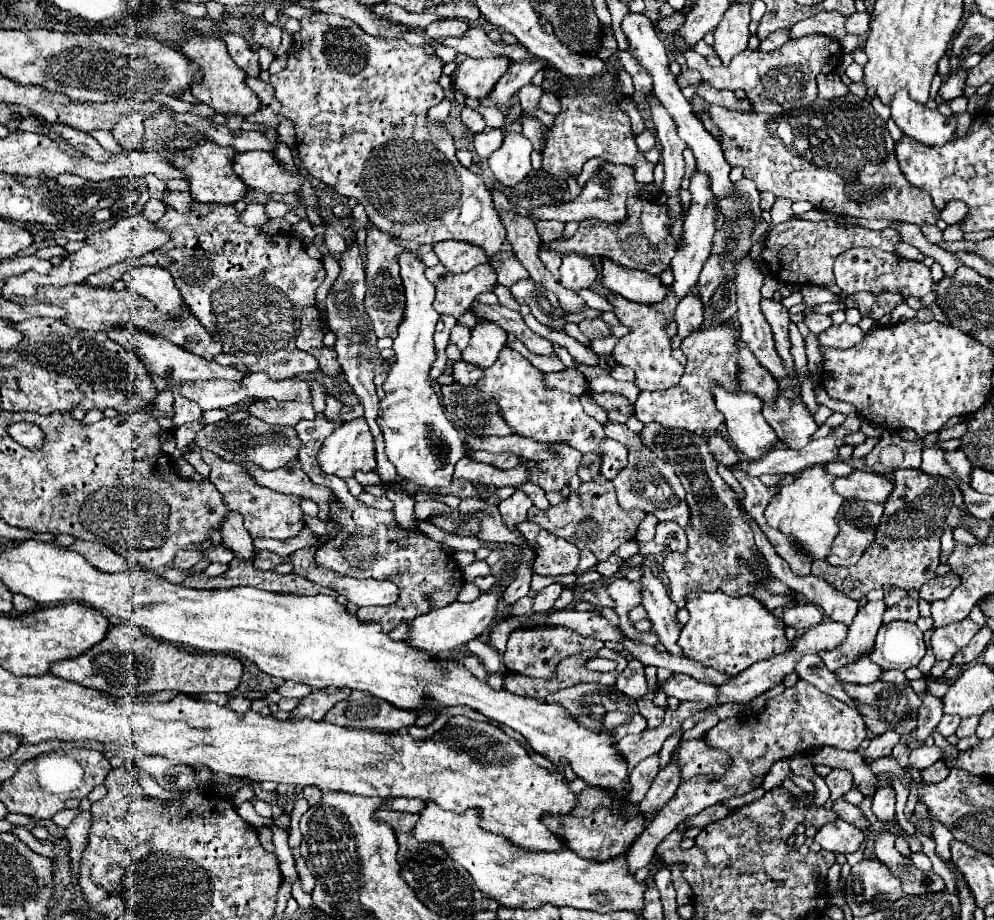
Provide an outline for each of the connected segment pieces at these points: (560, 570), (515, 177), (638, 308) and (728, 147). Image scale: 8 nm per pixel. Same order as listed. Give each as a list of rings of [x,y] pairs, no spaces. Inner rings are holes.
[[[524,521],[518,525],[518,531],[526,537],[528,543],[536,545],[536,561],[534,561],[534,573],[538,575],[566,575],[574,573],[578,567],[580,551],[576,545],[556,537],[548,535],[548,531],[542,531],[542,527]]]
[[[514,131],[506,133],[502,147],[488,157],[494,177],[506,187],[520,183],[532,169],[530,165],[532,151],[534,147],[530,139],[524,137],[524,133],[514,133]]]
[[[606,293],[606,299],[614,305],[614,313],[620,319],[620,323],[630,327],[630,333],[626,337],[622,337],[618,341],[618,345],[614,347],[612,355],[614,355],[616,363],[634,369],[634,373],[638,377],[638,389],[642,389],[642,391],[648,391],[648,389],[658,391],[658,389],[668,389],[668,387],[678,385],[682,379],[684,367],[672,357],[670,337],[664,331],[664,317],[660,313],[656,313],[654,309],[650,309],[648,305],[626,301],[614,293]]]
[[[848,93],[842,99],[816,99],[808,109],[794,109],[780,115],[742,115],[720,105],[710,105],[698,95],[690,103],[696,107],[706,107],[708,117],[720,131],[724,159],[730,163],[730,167],[742,167],[744,177],[754,181],[760,193],[770,191],[776,197],[786,197],[790,201],[808,201],[814,209],[826,213],[906,221],[918,227],[936,225],[940,219],[940,209],[934,207],[932,199],[924,191],[914,189],[898,169],[894,141],[886,129],[886,123],[874,111],[868,99]]]

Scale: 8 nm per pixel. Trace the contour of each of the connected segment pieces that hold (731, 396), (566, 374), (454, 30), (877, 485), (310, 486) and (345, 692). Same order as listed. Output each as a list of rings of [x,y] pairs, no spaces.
[[[714,387],[714,399],[716,399],[716,407],[718,411],[726,417],[726,427],[728,427],[728,437],[734,443],[734,447],[748,459],[748,461],[756,461],[762,459],[766,453],[770,453],[778,439],[774,435],[774,429],[766,423],[764,415],[762,415],[762,401],[746,391],[740,393],[728,393],[724,389]]]
[[[576,367],[558,371],[558,373],[546,373],[544,375],[544,385],[548,389],[566,391],[570,395],[582,395],[588,389],[588,381],[584,379],[584,375]]]
[[[442,19],[438,23],[432,23],[426,27],[426,35],[430,39],[446,39],[446,37],[464,37],[470,25],[462,19]]]
[[[854,471],[846,477],[836,477],[832,481],[832,489],[844,499],[884,503],[886,495],[892,491],[892,479],[872,471]]]
[[[292,463],[278,471],[262,471],[260,467],[248,467],[248,465],[244,465],[244,467],[256,479],[258,485],[264,485],[278,493],[292,493],[292,495],[298,495],[304,499],[312,499],[320,509],[318,519],[328,521],[330,503],[334,501],[334,497],[332,497],[330,489],[326,489],[322,485],[314,485],[300,469],[300,463]]]
[[[326,687],[326,689],[314,689],[308,697],[304,697],[298,707],[292,711],[294,719],[312,719],[322,721],[324,715],[334,707],[338,701],[344,701],[350,697],[350,689],[338,689],[338,687]]]

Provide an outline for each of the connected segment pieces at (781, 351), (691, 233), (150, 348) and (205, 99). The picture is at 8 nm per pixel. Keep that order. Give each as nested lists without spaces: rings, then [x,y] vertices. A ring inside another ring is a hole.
[[[770,297],[770,299],[762,299],[762,313],[772,327],[778,355],[782,355],[782,361],[786,363],[786,369],[796,379],[796,369],[794,369],[794,363],[792,363],[792,357],[790,357],[790,339],[788,339],[790,315],[788,315],[788,309],[782,305],[782,301],[774,301]]]
[[[696,171],[690,177],[690,193],[692,193],[692,207],[686,211],[684,217],[684,227],[682,227],[682,241],[676,249],[676,255],[670,263],[672,273],[674,273],[674,283],[672,283],[672,291],[678,299],[686,297],[690,293],[690,289],[696,285],[698,275],[702,271],[702,265],[706,263],[706,259],[710,257],[710,249],[712,249],[712,237],[714,237],[714,219],[718,215],[716,209],[712,209],[712,203],[716,201],[714,195],[710,195],[710,183],[706,183],[706,175],[700,175],[700,171]]]
[[[122,327],[108,333],[110,339],[120,343],[124,349],[138,355],[138,359],[146,365],[146,369],[152,375],[166,377],[166,379],[178,379],[178,381],[206,381],[206,379],[222,379],[222,381],[242,381],[246,375],[236,371],[234,367],[222,367],[216,361],[206,361],[190,351],[184,351],[182,347],[168,343],[166,339],[158,339],[146,331],[138,331],[136,327]]]
[[[194,33],[190,35],[192,37],[182,45],[182,51],[194,63],[194,67],[202,71],[202,79],[196,83],[194,89],[190,89],[192,95],[200,103],[210,105],[216,113],[222,113],[222,115],[240,115],[240,117],[254,115],[262,107],[262,101],[246,85],[246,75],[242,75],[242,69],[230,59],[226,45],[220,39],[212,39],[212,37],[200,39]]]

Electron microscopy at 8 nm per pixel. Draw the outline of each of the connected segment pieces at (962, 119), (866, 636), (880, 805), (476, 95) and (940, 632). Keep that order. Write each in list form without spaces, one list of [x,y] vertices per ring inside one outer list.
[[[960,113],[960,115],[956,115],[956,119],[958,119],[958,129],[956,129],[958,137],[968,135],[968,131],[972,127],[972,115],[970,113]]]
[[[884,601],[868,603],[866,607],[862,607],[856,613],[856,617],[848,629],[846,641],[842,645],[838,645],[836,649],[820,651],[820,657],[830,671],[842,669],[850,663],[860,661],[862,657],[870,655],[870,649],[874,647],[874,635],[878,633],[878,627],[882,625],[884,609],[886,609]]]
[[[880,785],[872,799],[872,813],[880,823],[888,823],[894,817],[894,791],[888,785]]]
[[[466,59],[454,73],[454,89],[470,99],[484,99],[510,67],[508,59]]]
[[[964,619],[960,623],[952,623],[946,627],[938,627],[932,635],[932,651],[936,659],[952,659],[956,651],[966,647],[966,643],[972,639],[972,635],[978,633],[978,625],[970,619]]]

